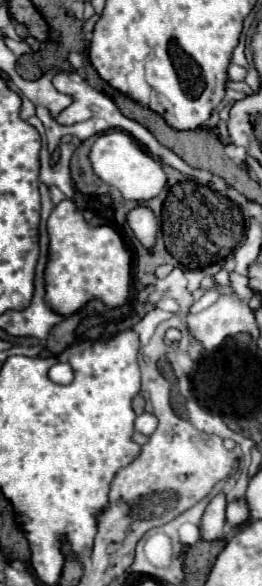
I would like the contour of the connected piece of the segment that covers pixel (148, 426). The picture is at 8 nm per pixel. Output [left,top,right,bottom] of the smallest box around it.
[134,413,156,435]

